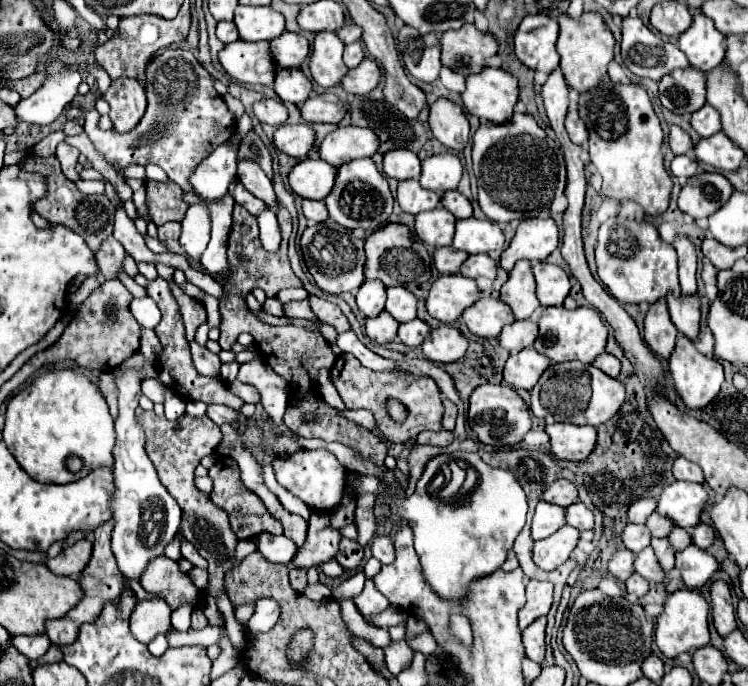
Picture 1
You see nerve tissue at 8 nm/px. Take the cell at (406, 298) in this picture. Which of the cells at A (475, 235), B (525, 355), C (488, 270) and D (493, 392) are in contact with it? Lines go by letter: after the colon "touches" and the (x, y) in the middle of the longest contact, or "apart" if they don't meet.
A: apart
B: apart
C: apart
D: apart

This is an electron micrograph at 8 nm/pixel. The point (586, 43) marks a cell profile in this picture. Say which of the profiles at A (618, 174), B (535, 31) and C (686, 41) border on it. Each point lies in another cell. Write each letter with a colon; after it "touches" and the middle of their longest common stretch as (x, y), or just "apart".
A: touches (594, 87)
B: touches (556, 42)
C: apart

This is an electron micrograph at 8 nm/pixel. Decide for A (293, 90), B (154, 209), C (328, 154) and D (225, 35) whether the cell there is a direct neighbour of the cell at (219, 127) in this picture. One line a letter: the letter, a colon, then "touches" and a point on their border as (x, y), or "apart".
A: apart
B: touches (177, 184)
C: apart
D: apart

